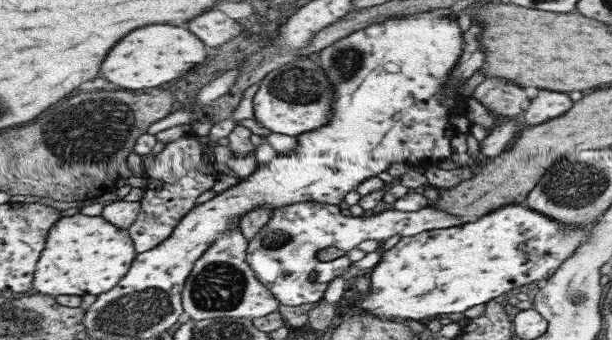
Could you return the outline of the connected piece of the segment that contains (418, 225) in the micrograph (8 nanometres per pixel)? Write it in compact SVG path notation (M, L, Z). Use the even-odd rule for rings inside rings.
M310 200L274 208L267 223L247 241L245 262L253 271L254 277L264 285L265 289L268 289L279 305L316 304L319 300L323 300L322 294L328 282L352 263L345 255L320 261L316 257L320 249L336 247L347 252L364 239L374 239L381 244L394 234L413 236L420 231L446 229L464 223L462 216L453 216L430 205L415 212L394 209L378 211L364 218L344 216L340 214L340 210L337 205ZM312 271L315 277L309 280Z

